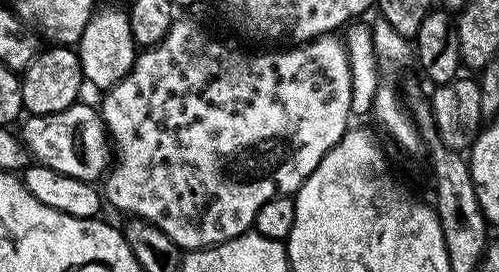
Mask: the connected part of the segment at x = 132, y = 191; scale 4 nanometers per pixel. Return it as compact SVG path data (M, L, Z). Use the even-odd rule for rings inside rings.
M178 17L173 27L163 36L163 40L155 46L142 49L131 72L123 80L119 80L110 90L104 91L102 102L99 102L101 119L109 130L115 161L110 165L103 179L103 198L125 216L141 218L145 222L155 224L171 240L180 246L182 251L206 250L209 246L217 246L220 242L231 240L235 236L246 233L252 227L255 216L267 200L278 196L296 195L297 189L315 172L319 160L350 129L351 111L351 64L349 53L345 51L344 41L337 36L315 38L304 44L293 44L289 50L273 50L270 54L248 54L245 50L236 50L228 46L221 38L208 34L197 22L189 18ZM149 66L157 66L154 74L149 74Z

